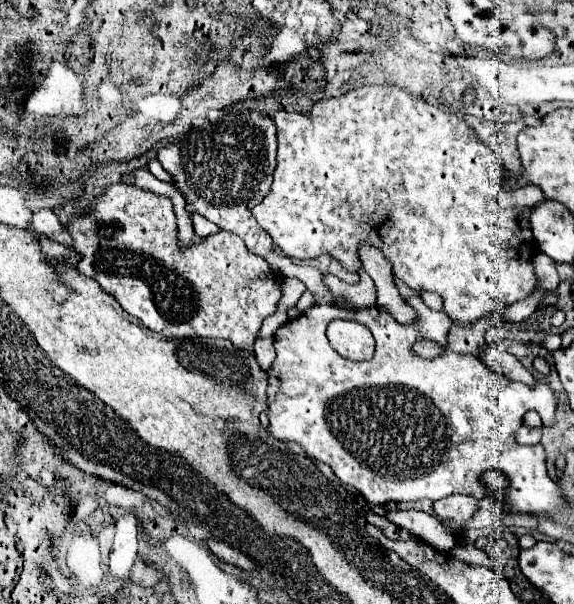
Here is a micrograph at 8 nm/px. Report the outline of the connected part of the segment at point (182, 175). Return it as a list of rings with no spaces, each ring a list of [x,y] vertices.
[[[246,113],[244,119],[238,117],[232,127],[224,125],[224,121],[226,119],[212,123],[210,127],[190,131],[188,135],[182,135],[178,143],[172,143],[158,151],[158,161],[176,179],[176,185],[186,199],[186,211],[198,211],[218,227],[234,227],[230,231],[238,233],[250,251],[268,259],[270,267],[274,267],[278,275],[300,279],[308,291],[316,295],[316,303],[332,303],[330,291],[326,291],[326,285],[322,283],[322,273],[306,265],[302,269],[290,259],[278,255],[272,249],[270,235],[258,225],[252,215],[252,207],[264,199],[272,185],[272,173],[276,167],[274,121],[270,117],[262,117],[262,113]]]

